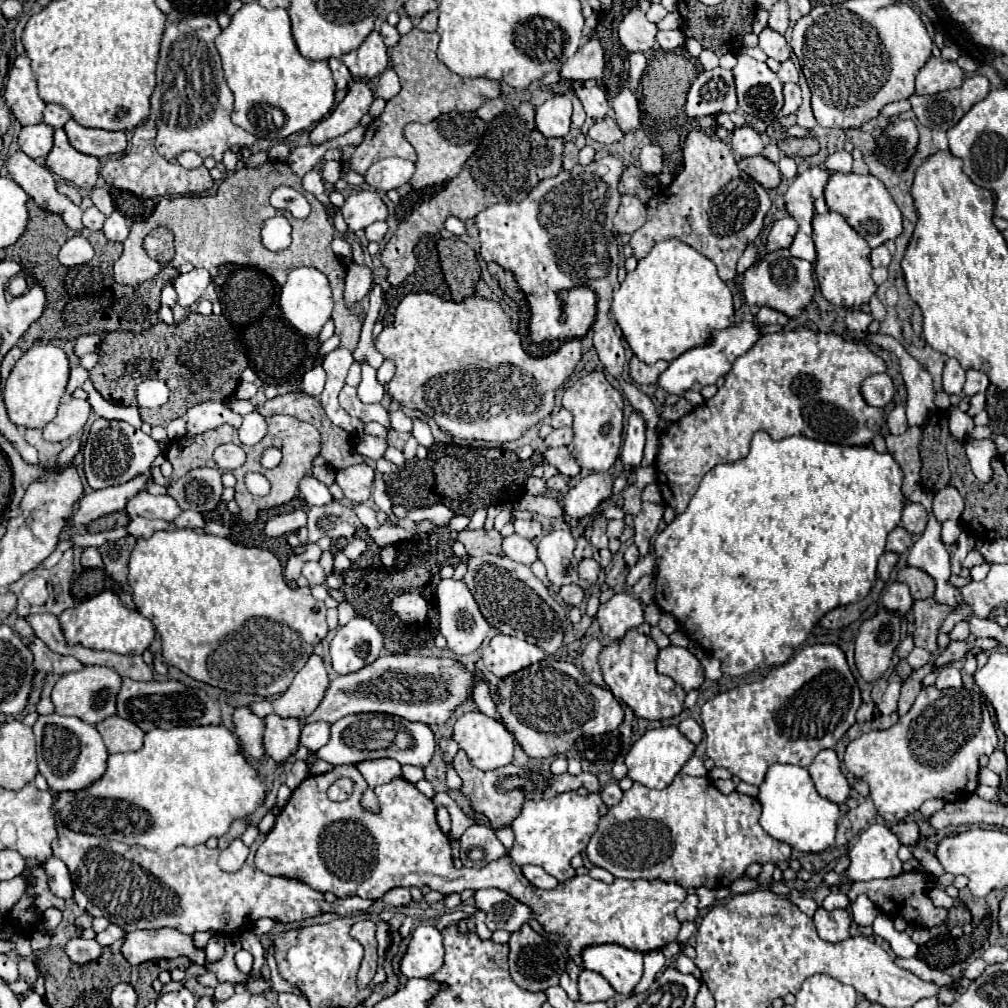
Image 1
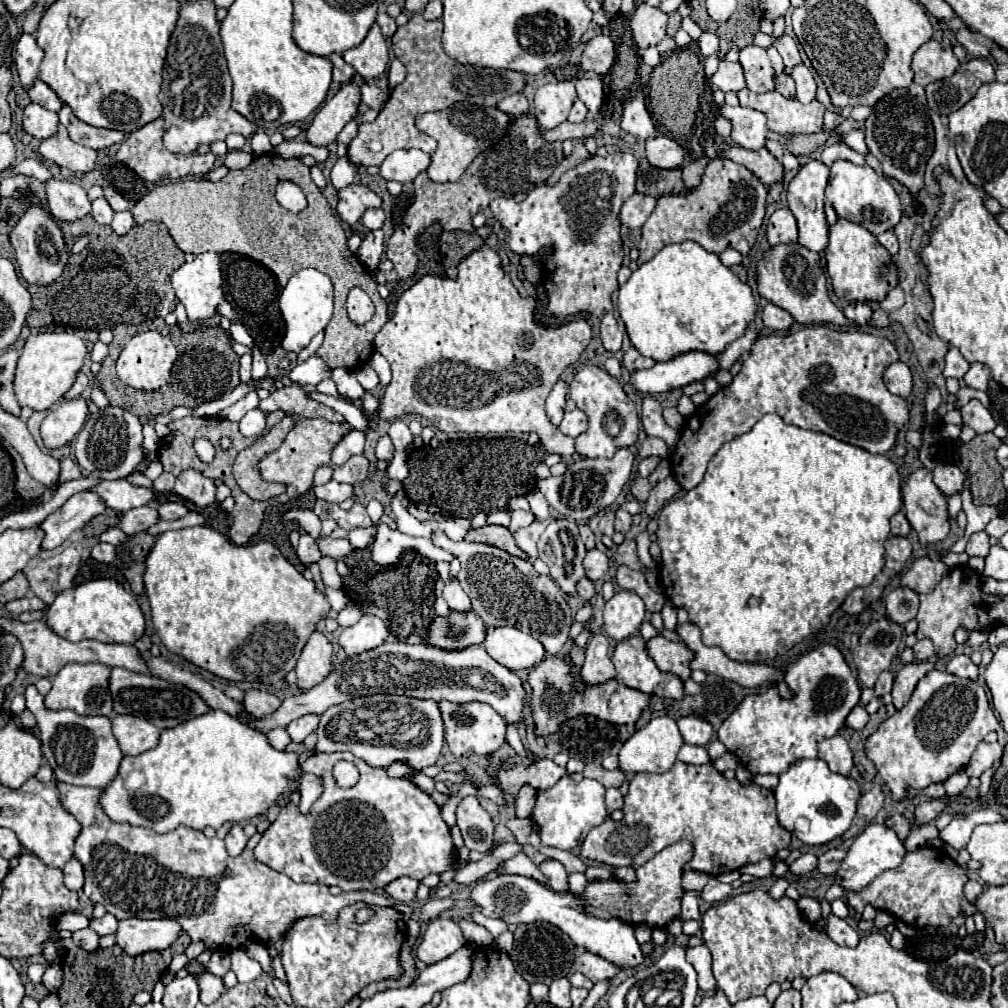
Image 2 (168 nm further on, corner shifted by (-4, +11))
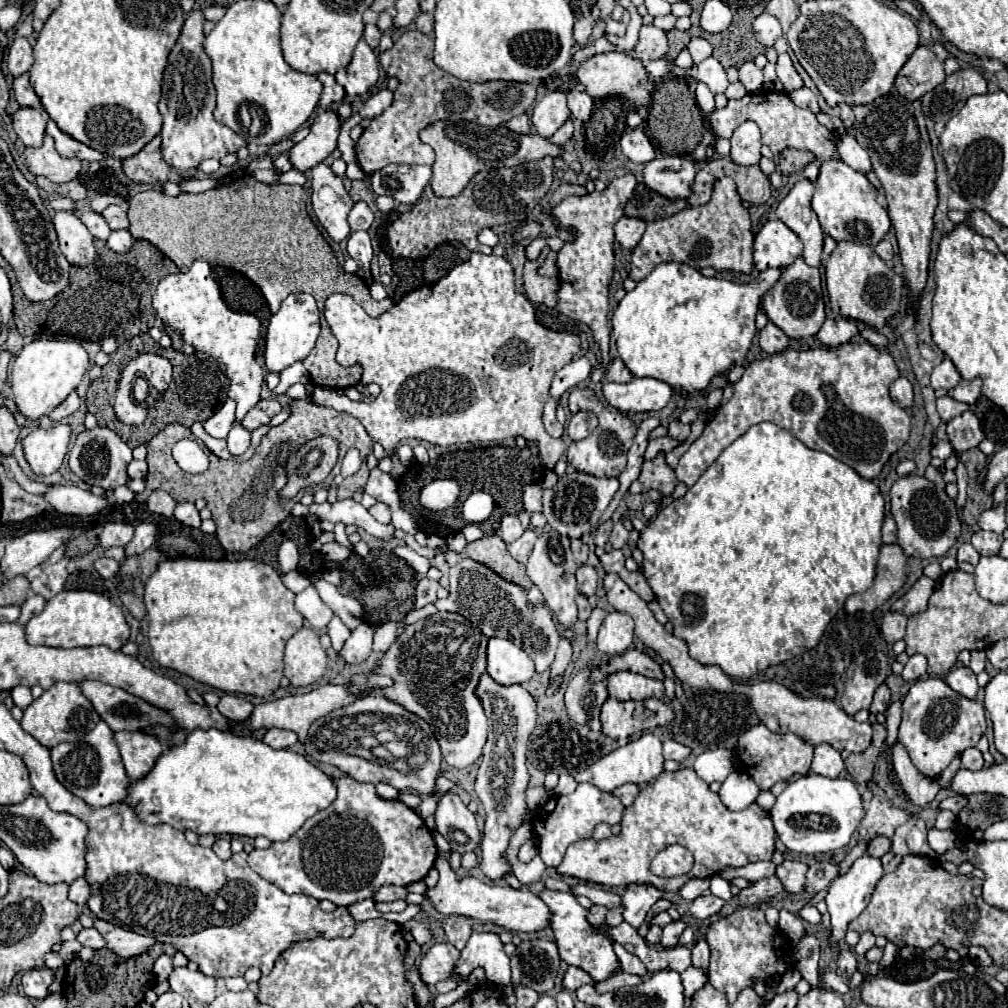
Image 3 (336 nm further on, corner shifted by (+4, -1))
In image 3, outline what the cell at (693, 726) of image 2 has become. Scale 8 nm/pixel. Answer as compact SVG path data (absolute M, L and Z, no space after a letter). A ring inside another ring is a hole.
M665 740L663 742L663 756L669 760L677 760L677 762L683 762L685 758L691 756L691 748L685 746L685 744L679 744L675 740Z

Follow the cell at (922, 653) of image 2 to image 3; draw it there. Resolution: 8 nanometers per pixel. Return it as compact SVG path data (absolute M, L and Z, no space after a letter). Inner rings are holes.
M913 654L909 658L909 662L905 664L903 678L909 680L909 682L915 682L915 680L919 680L923 676L927 676L927 658L923 654Z

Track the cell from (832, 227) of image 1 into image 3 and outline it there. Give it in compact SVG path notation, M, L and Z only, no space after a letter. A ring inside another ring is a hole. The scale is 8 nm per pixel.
M837 242L835 250L825 262L825 284L829 292L829 304L835 314L861 320L873 328L881 328L899 308L903 278L887 268L887 264L875 256L871 246Z

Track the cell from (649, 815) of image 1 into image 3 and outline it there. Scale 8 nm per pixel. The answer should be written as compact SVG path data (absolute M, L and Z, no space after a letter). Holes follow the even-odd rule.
M683 768L679 772L661 772L653 782L641 788L641 792L635 796L635 802L623 810L623 820L621 820L621 832L617 836L611 836L607 840L579 840L567 848L567 854L563 862L557 866L559 874L575 876L587 882L603 884L609 888L625 888L627 884L651 884L655 888L661 888L665 892L677 892L687 880L691 878L711 878L719 874L723 868L733 866L745 866L749 862L759 862L759 860L771 860L775 852L775 828L771 822L771 816L767 810L757 806L755 802L747 806L745 810L733 812L729 810L719 794L715 794L705 780L701 780L693 768ZM681 844L685 846L693 856L695 856L695 866L691 872L683 878L657 878L649 872L651 860L667 846Z

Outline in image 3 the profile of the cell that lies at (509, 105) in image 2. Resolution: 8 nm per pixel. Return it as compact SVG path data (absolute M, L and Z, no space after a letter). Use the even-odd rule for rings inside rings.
M521 114L521 116L515 116L515 118L511 118L511 120L509 120L505 126L507 126L509 130L517 132L517 134L529 134L529 132L531 132L527 114Z

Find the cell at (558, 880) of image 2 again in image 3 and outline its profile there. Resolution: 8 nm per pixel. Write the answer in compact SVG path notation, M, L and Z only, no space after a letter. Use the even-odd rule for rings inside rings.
M545 888L539 896L549 906L551 914L553 914L551 928L555 932L555 942L559 946L559 956L567 964L579 966L585 972L589 972L595 982L601 982L601 980L613 976L615 968L619 966L619 960L617 960L617 956L613 952L613 944L603 934L595 934L593 932L591 924L585 918L587 910L579 906L579 902L575 900L575 896L571 892L559 892L559 890L549 890L549 888Z

